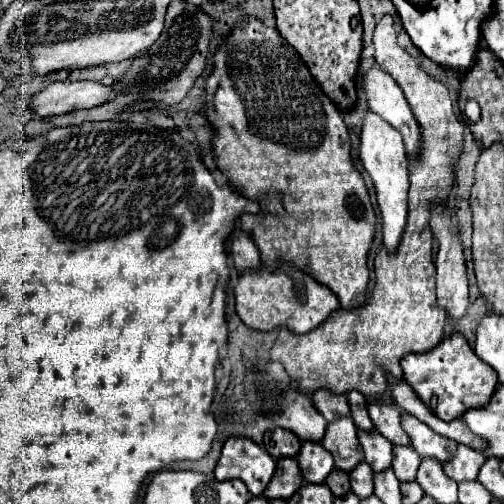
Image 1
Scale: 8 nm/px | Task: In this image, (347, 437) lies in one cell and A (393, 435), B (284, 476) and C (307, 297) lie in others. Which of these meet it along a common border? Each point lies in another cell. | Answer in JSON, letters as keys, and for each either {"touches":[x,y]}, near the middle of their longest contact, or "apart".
{"A":"apart","B":"apart","C":"apart"}

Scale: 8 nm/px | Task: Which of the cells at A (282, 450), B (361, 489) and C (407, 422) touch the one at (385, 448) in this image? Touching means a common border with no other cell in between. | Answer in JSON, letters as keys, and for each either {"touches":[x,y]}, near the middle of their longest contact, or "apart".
{"A":"apart","B":{"touches":[369,466]},"C":"apart"}

